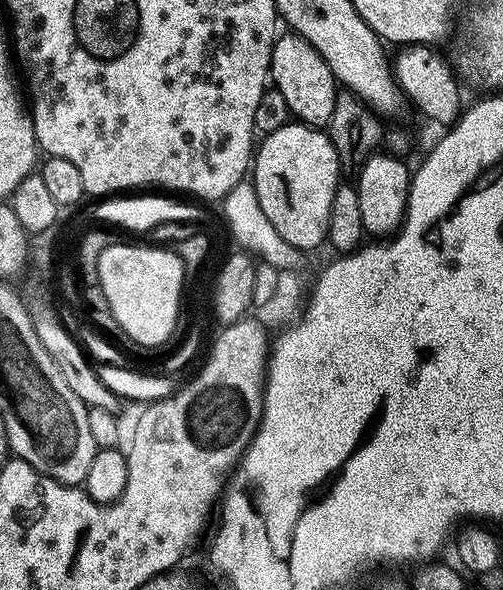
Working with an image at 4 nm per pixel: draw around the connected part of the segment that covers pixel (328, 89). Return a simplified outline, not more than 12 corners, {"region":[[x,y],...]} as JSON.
{"region":[[298,35],[280,36],[271,77],[296,122],[330,126],[337,82]]}

